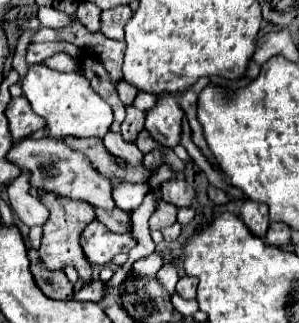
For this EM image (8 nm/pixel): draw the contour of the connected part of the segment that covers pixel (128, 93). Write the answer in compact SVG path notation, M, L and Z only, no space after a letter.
M118 82L116 84L116 90L118 90L118 96L120 96L120 100L126 104L126 106L130 106L130 104L134 104L134 98L136 98L136 94L138 94L138 90L134 90L134 88L130 88L126 82Z

